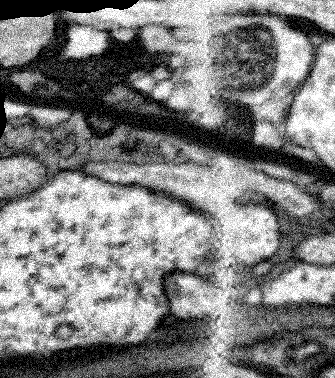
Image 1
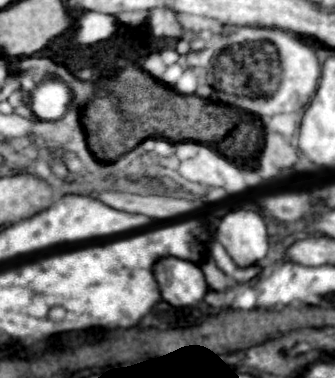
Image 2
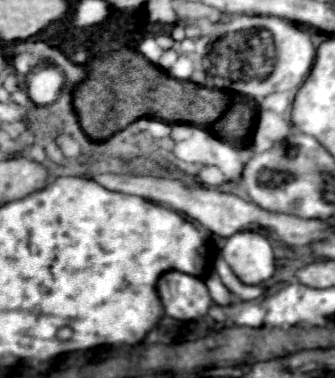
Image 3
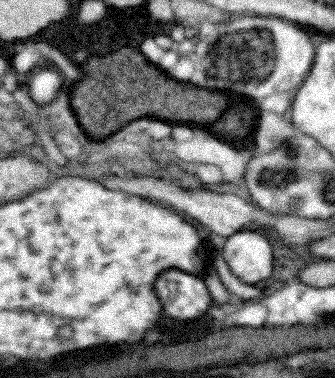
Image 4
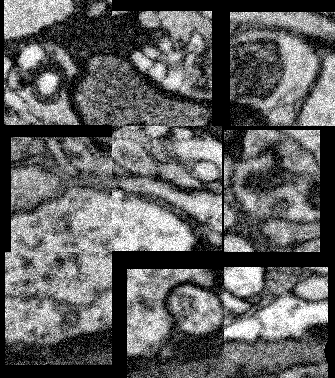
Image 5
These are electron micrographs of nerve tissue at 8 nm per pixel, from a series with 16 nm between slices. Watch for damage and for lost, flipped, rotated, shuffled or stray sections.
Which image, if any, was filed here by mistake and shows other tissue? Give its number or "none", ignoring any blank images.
none

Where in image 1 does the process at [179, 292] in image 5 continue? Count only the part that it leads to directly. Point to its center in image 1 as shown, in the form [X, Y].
[192, 298]

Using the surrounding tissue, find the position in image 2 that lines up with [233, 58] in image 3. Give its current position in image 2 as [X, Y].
[238, 73]

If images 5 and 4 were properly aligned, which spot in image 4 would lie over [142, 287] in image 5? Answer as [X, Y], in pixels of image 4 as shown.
[128, 271]

